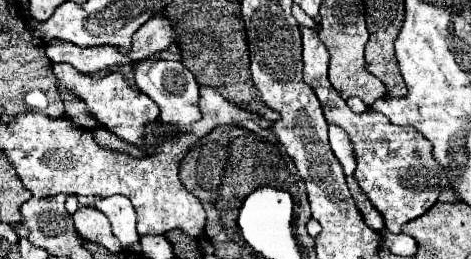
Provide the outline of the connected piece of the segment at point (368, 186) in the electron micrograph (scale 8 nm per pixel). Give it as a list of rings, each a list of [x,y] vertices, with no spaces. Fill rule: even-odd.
[[[299,26],[303,40],[303,80],[315,90],[327,122],[337,122],[351,138],[357,156],[355,178],[363,186],[363,192],[375,204],[375,208],[385,218],[385,228],[391,234],[400,234],[401,226],[409,220],[423,216],[439,198],[439,194],[449,186],[443,166],[431,154],[431,142],[415,128],[401,128],[389,122],[383,114],[367,110],[355,114],[345,100],[333,90],[327,70],[329,70],[329,50],[319,40],[315,30]]]

